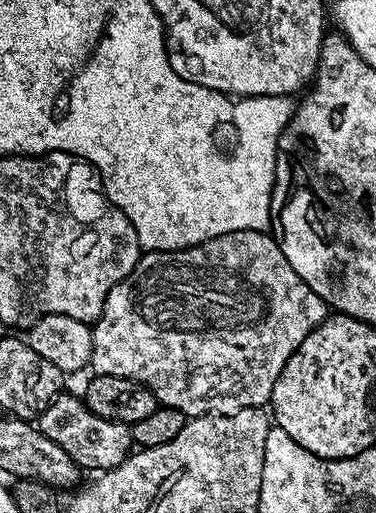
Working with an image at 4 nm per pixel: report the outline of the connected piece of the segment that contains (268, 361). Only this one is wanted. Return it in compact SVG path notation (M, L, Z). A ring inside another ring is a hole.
M242 230L231 232L225 236L216 236L204 244L196 244L193 248L183 248L177 252L144 252L140 260L130 270L130 274L122 282L118 282L110 290L104 303L102 314L91 325L92 330L92 358L90 368L93 373L101 376L121 376L127 380L136 380L145 384L156 395L157 401L165 408L176 408L185 417L206 416L215 414L228 416L243 408L263 409L271 401L274 382L282 374L288 359L298 350L304 339L314 331L330 315L329 305L325 304L302 278L286 262L286 254L282 254L280 245L268 232Z

